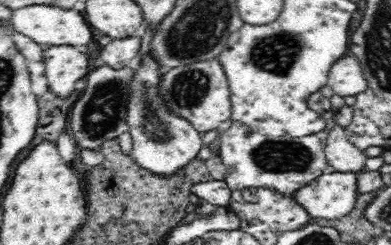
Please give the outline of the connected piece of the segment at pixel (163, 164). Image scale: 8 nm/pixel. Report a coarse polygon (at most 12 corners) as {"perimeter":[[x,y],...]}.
{"perimeter":[[140,63],[128,98],[131,157],[170,177],[202,148],[202,134],[168,113],[159,66]]}

